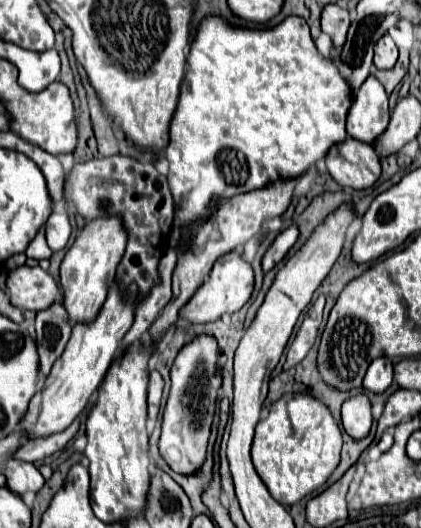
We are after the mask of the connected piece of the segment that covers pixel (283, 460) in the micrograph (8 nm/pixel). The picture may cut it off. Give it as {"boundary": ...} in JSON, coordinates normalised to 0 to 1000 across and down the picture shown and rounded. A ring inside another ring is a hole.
{"boundary":[[[675,746],[641,769],[637,792],[608,807],[599,875],[651,947],[689,958],[779,909],[808,875],[808,848],[812,818],[774,765],[736,746]]]}

